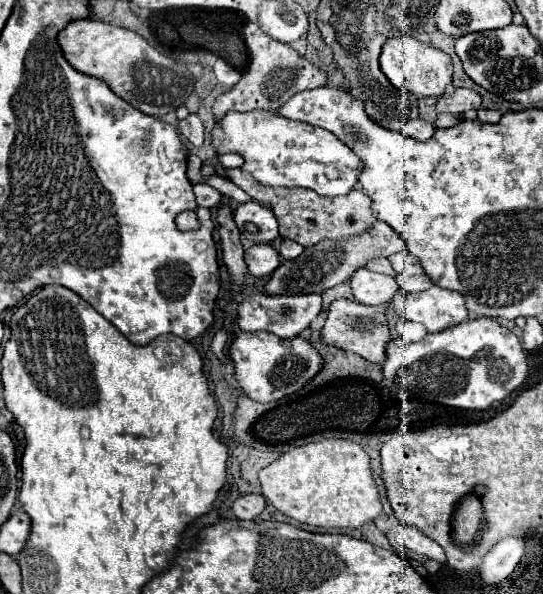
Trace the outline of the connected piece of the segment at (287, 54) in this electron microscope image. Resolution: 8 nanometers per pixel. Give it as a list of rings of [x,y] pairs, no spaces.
[[[248,23],[243,28],[243,37],[251,54],[249,70],[242,73],[241,80],[231,90],[227,90],[215,100],[213,104],[215,120],[223,118],[227,110],[243,112],[243,110],[257,110],[257,108],[263,108],[263,110],[281,108],[293,94],[301,90],[313,90],[313,88],[325,86],[327,76],[319,68],[315,68],[311,62],[299,56],[289,44],[273,40],[257,24]]]

